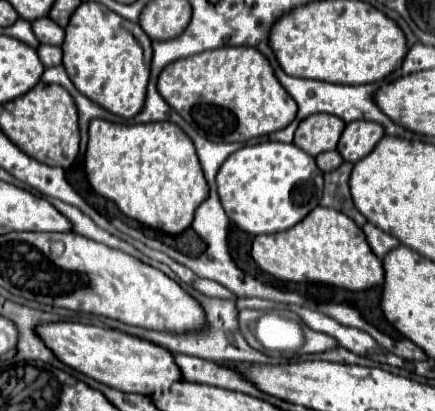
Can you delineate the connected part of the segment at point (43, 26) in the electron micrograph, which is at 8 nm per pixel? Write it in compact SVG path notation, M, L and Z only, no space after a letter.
M50 17L36 19L32 23L32 31L38 37L38 41L46 45L62 45L64 41L64 29L60 29L60 25L56 25Z

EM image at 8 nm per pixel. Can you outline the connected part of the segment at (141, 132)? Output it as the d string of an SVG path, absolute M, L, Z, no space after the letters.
M92 119L84 169L94 191L114 201L126 217L132 217L148 227L164 229L166 233L182 233L188 229L188 225L192 225L192 213L196 213L198 205L208 199L208 183L204 181L194 143L176 123L170 121L120 125L106 119Z

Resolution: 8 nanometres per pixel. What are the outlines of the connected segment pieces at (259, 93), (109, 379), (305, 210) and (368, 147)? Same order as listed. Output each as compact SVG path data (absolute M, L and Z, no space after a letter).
M220 47L164 67L158 91L202 137L210 141L244 143L252 137L284 129L294 121L298 105L280 85L270 61L254 47Z
M62 321L40 325L38 335L64 365L124 393L154 395L170 389L172 383L184 379L180 377L180 369L176 369L176 361L172 361L172 353L168 349L114 329Z
M265 141L246 145L232 153L220 167L216 185L230 221L250 235L262 235L286 231L316 209L322 197L324 177L322 171L318 171L314 157L294 143Z
M352 121L346 125L340 137L338 151L344 157L344 161L356 163L362 157L366 157L382 137L384 137L384 127L372 121Z

